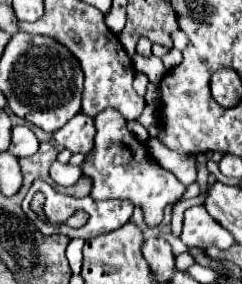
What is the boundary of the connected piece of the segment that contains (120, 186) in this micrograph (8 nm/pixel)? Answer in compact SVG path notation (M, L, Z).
M105 108L101 110L95 118L95 128L97 128L97 142L95 142L95 152L85 158L81 164L81 170L85 176L91 176L93 180L93 190L91 198L95 200L129 200L133 204L139 204L145 212L145 222L149 226L155 226L163 220L163 208L167 204L175 204L183 194L185 186L175 178L173 172L161 168L147 152L145 144L139 142L125 126L125 118L113 110Z

